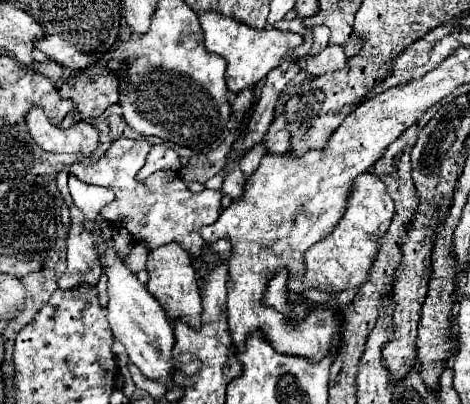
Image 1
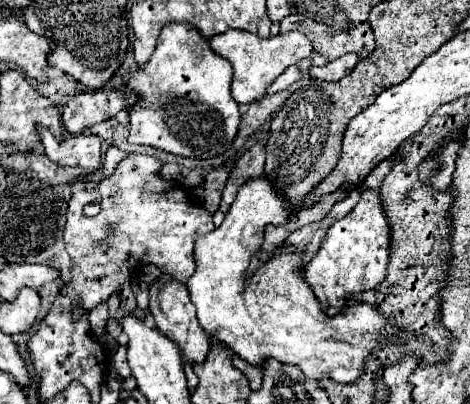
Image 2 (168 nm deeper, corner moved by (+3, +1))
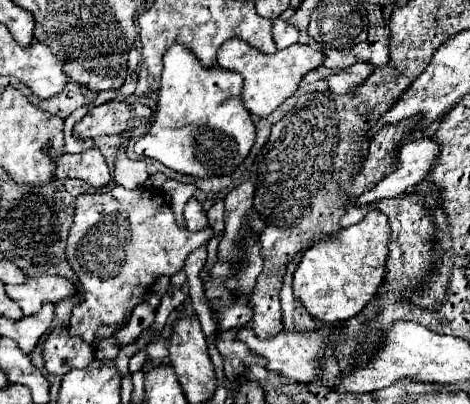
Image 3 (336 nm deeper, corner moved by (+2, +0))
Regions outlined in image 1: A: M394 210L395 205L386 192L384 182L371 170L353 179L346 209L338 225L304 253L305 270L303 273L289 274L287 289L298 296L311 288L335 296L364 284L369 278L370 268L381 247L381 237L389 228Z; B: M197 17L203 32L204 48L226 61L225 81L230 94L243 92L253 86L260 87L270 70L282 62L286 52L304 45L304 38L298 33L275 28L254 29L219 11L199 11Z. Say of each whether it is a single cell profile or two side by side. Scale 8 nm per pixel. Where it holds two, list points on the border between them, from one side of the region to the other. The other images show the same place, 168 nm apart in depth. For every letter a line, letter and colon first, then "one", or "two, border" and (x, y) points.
A: one
B: one

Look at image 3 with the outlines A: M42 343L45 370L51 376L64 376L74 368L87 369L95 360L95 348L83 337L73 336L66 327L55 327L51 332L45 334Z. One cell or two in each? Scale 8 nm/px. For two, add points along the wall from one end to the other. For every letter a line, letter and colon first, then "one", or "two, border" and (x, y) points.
A: one

